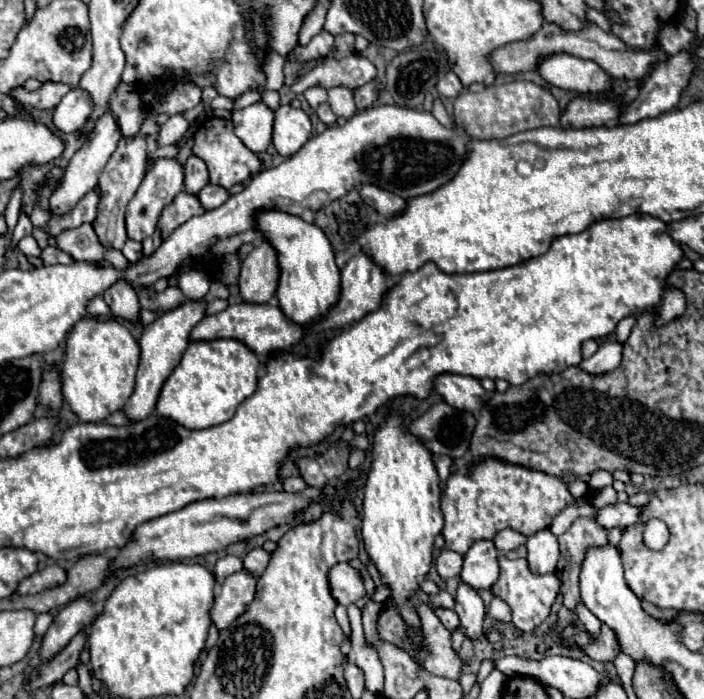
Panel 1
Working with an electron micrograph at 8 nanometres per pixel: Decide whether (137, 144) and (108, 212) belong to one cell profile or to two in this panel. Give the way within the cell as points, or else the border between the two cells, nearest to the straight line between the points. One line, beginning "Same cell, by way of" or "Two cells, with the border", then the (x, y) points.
Same cell, by way of (133, 180), (113, 214)

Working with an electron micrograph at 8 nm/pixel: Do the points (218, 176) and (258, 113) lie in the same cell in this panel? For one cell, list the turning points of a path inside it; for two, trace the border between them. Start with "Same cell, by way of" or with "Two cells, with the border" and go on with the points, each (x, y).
Two cells, with the border (230, 124), (233, 126), (235, 136), (251, 152), (257, 155)

